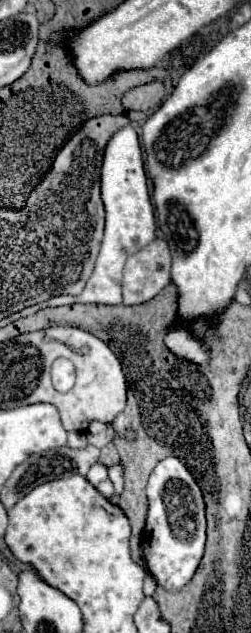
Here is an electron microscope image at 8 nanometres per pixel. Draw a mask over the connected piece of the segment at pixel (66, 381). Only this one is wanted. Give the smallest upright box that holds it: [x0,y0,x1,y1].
[52,361,74,391]

